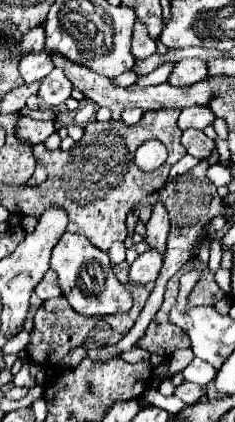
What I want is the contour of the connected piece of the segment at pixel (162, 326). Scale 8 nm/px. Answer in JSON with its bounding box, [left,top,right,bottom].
[140,273,190,355]

